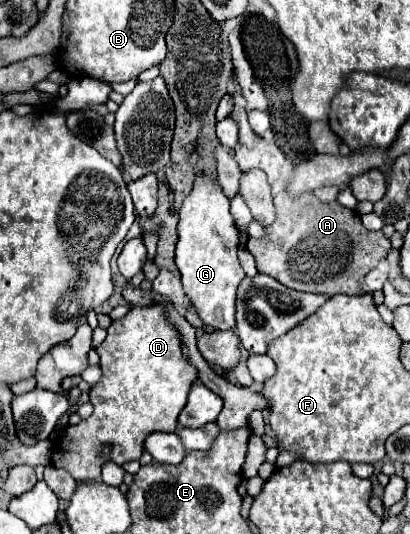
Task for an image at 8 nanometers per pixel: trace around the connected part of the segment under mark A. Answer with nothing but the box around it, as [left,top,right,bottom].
[246,192,390,294]

